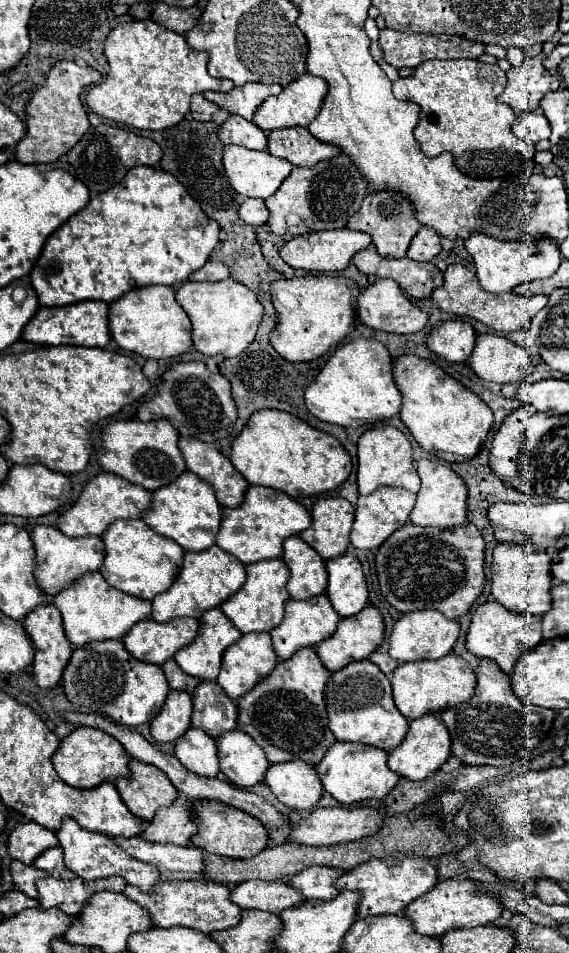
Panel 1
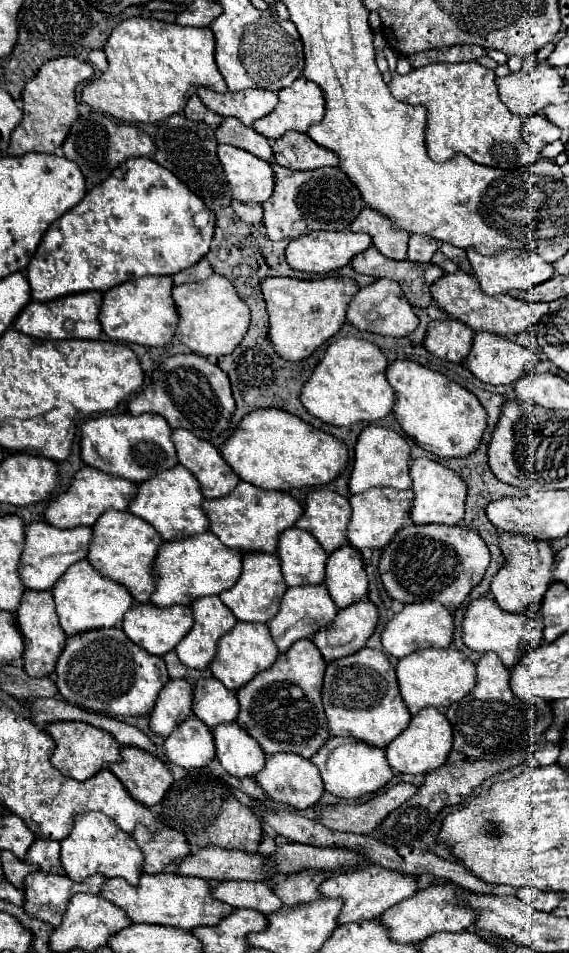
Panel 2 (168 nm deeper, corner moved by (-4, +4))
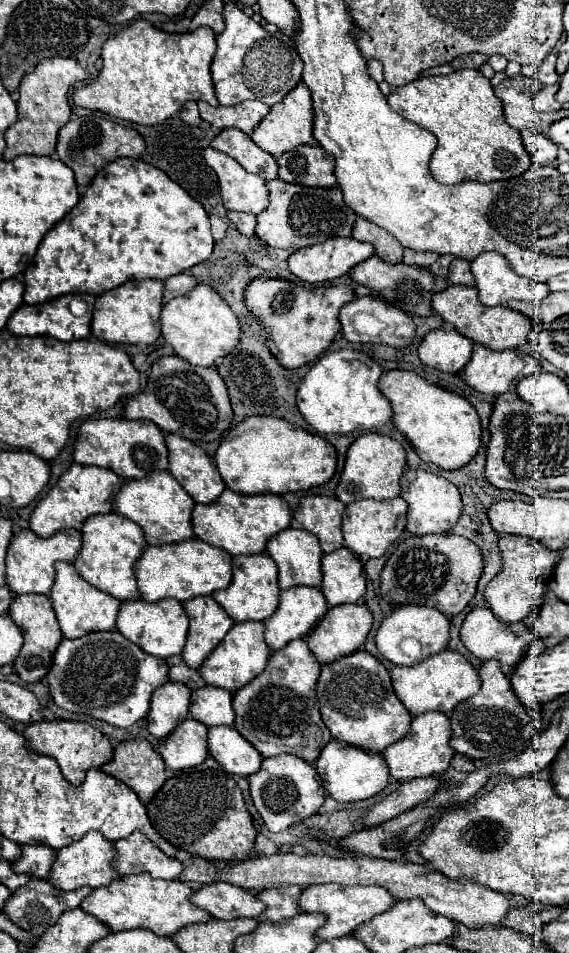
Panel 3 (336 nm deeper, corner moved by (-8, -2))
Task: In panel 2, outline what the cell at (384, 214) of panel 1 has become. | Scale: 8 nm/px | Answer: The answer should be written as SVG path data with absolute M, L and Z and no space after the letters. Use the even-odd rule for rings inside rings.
M364 208L358 218L350 224L352 232L366 232L372 236L374 246L392 260L404 260L406 258L406 250L408 250L408 238L410 234L402 232L402 230L394 230L390 220L384 218L382 214Z

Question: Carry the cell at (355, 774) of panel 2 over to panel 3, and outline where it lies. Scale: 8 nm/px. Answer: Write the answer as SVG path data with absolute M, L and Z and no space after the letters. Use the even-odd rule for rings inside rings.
M330 740L322 748L316 760L316 770L322 778L324 788L338 802L356 802L356 800L366 800L380 794L388 786L388 776L390 776L382 754L366 752L362 748L348 746L346 742L340 742L340 740Z

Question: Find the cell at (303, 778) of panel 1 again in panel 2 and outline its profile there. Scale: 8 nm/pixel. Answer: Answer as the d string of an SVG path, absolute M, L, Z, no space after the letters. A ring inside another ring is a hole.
M274 754L274 756L268 756L266 758L266 766L254 776L254 780L258 782L258 786L264 790L264 794L274 800L274 802L280 802L280 804L286 804L294 810L304 810L308 806L314 806L322 792L324 792L324 782L320 778L320 772L318 768L298 756L298 754Z

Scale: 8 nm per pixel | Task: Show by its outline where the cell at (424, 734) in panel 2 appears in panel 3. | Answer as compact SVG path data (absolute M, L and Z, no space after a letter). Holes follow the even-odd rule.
M426 712L422 716L416 716L412 720L412 728L408 736L392 746L388 746L382 756L390 768L390 776L394 776L400 782L408 782L414 778L424 778L424 776L438 776L442 774L454 756L454 750L450 748L450 738L452 738L452 728L450 720L442 712Z

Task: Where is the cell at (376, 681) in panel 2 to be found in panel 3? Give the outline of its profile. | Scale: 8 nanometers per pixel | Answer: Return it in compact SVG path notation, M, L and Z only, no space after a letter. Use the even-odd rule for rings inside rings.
M364 650L322 666L318 680L318 700L322 720L332 736L356 748L382 752L390 744L406 738L410 732L412 716L396 698L386 666Z

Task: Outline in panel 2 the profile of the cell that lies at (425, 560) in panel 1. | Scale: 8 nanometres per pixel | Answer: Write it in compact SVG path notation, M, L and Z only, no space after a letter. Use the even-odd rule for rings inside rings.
M426 524L398 530L380 558L382 584L392 600L404 604L438 600L454 612L474 586L480 584L490 564L490 552L480 534L466 526Z

